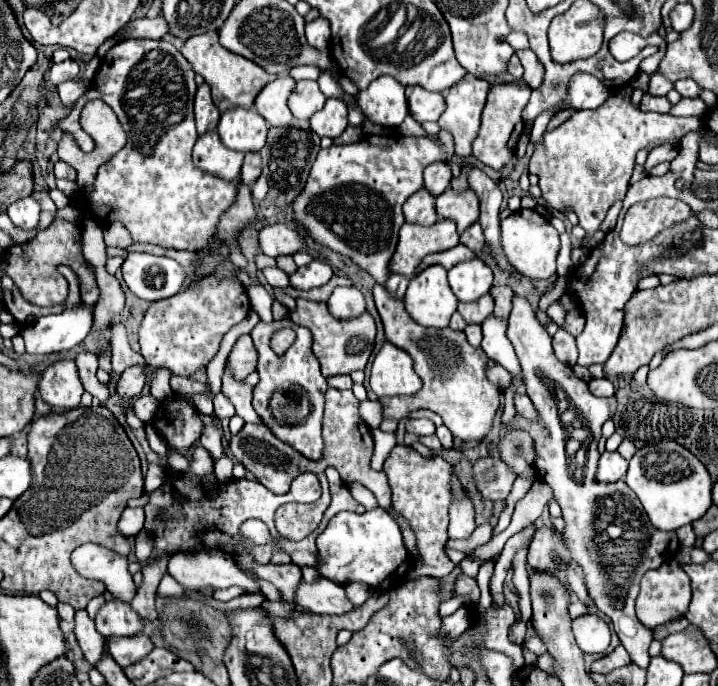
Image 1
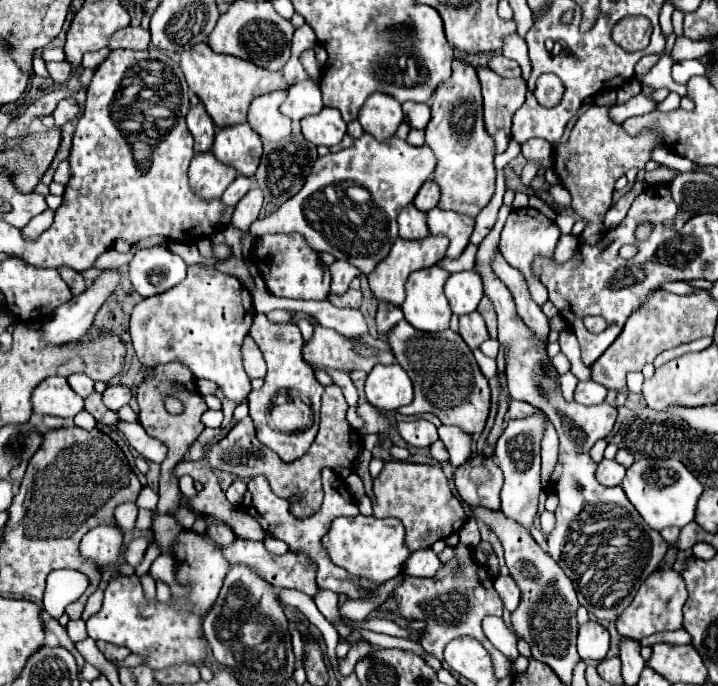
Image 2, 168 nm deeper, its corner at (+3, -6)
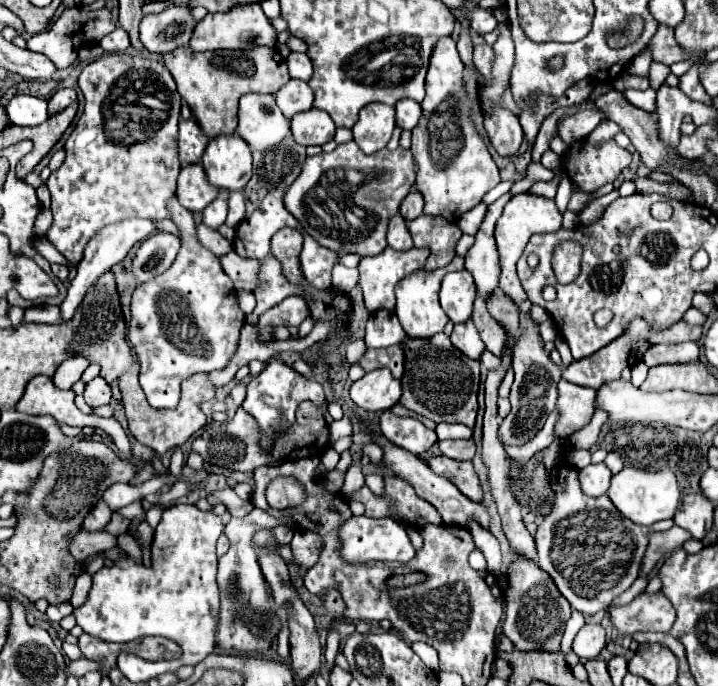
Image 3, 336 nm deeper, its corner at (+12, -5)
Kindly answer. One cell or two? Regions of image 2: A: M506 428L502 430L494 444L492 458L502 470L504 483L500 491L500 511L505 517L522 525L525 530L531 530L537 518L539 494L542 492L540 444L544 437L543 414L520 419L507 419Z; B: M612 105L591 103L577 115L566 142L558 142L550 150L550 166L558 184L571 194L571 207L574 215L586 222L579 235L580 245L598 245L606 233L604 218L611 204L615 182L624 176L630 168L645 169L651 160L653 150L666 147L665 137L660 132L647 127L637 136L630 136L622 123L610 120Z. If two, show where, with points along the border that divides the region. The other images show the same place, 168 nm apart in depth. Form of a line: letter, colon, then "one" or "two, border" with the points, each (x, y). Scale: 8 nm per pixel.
A: one
B: one

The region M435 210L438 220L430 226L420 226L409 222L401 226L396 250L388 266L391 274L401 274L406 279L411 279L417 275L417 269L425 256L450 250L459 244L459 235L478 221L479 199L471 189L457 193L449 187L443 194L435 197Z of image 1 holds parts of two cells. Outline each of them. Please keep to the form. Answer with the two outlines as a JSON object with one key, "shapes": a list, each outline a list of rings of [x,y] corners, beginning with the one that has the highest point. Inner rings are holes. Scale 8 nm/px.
{"shapes":[[[[451,187],[435,197],[438,219],[450,219],[456,224],[458,234],[472,227],[479,218],[479,199],[471,189],[457,193]]],[[[438,219],[430,226],[405,222],[399,231],[399,240],[390,259],[389,271],[411,279],[417,275],[417,269],[425,256],[450,250],[459,243],[459,234],[453,220]]]]}

